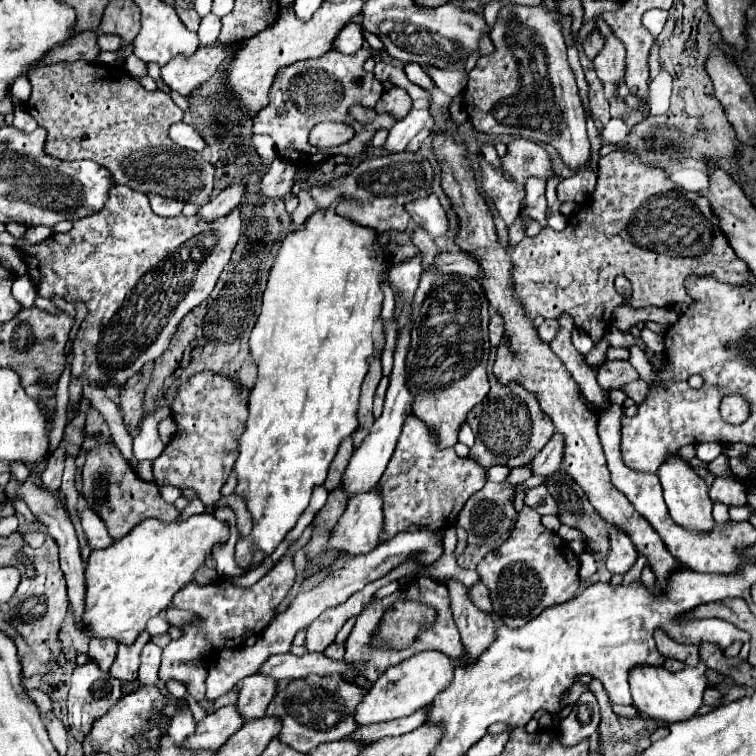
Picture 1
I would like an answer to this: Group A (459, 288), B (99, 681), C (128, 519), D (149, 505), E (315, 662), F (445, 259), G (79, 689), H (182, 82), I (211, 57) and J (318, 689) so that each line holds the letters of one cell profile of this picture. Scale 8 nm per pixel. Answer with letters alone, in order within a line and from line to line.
A
B G
C D
E
F
H I
J

